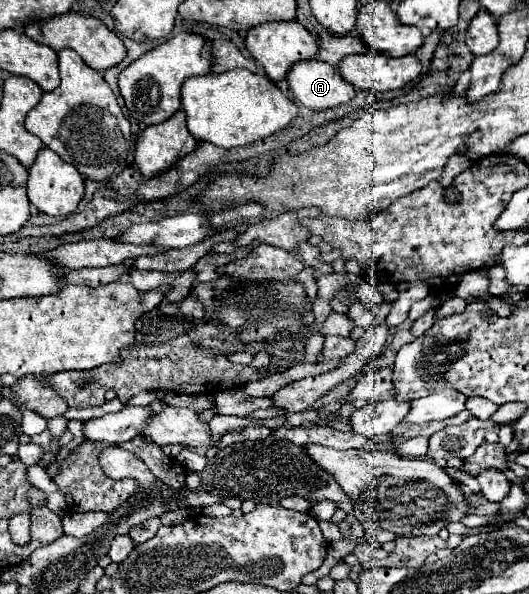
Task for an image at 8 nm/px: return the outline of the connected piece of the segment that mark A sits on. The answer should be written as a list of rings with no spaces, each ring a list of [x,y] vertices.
[[[318,58],[296,62],[288,72],[288,84],[294,98],[312,110],[334,108],[356,96],[356,88],[346,84],[334,66]]]

